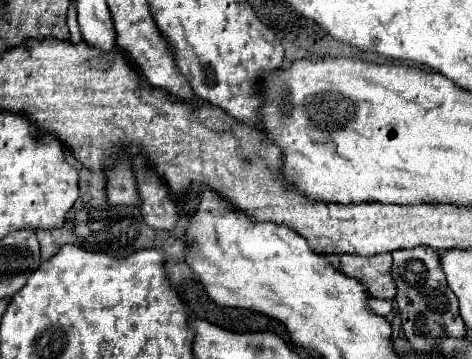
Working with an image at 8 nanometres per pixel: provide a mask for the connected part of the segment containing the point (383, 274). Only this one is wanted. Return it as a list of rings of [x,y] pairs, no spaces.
[[[342,254],[340,256],[340,272],[362,282],[372,298],[394,298],[394,282],[390,280],[390,264],[392,256],[354,256]]]

